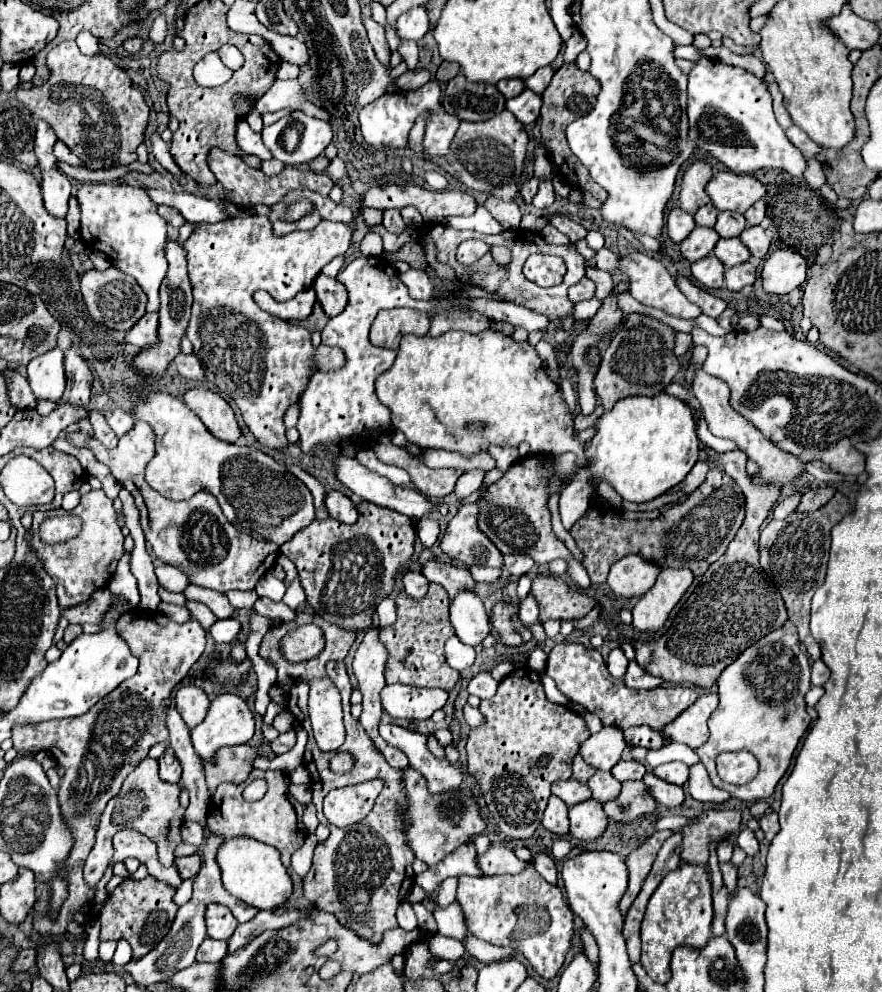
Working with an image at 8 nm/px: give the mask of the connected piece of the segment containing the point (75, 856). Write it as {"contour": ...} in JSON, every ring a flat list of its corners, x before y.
{"contour":[[133,609,119,619,117,629,119,629,121,637,129,643,131,653,139,657,139,671,131,679,123,681,115,691,111,691,107,697,103,697,101,703,95,703,85,715,43,721,43,723,37,723,37,725,17,725,17,729,13,729,13,733,11,733,13,747,17,751,21,751,21,749,41,751,41,749,45,749,65,769,65,775,61,777,57,797,59,797,59,805,61,805,61,815,65,817,65,825,69,825,69,831,73,833,73,849,69,853,69,861,65,861,65,879,69,881,69,899,65,899,65,905,61,905,61,909,57,911,57,917,51,919,49,917,49,885,41,885,39,899,33,907,33,931,43,935,43,937,65,935,67,925,71,921,81,921,83,923,83,919,75,919,75,915,85,911,87,903,95,903,95,911,97,911,99,905,105,907,105,903,109,901,111,895,107,891,107,883,113,877,113,867,109,867,105,871,103,881,99,883,101,885,101,901,95,901,99,889,93,889,93,887,85,885,85,881,83,881,83,863,85,863,85,859,87,859,87,855,93,847,99,817,101,817,107,801,121,789,127,775,147,757,151,745,167,741,169,731,167,731,165,721,167,721,167,709,169,709,169,703,171,703,171,691,175,689,175,685,179,685,179,681,189,673,191,665,205,651,205,635,207,633,197,623,197,619,191,619,189,623,179,625,179,623,171,621,169,617,159,617,159,611,137,611,137,609]]}

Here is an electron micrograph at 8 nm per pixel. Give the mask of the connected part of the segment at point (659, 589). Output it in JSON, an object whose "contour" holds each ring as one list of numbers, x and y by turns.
{"contour":[[663,569,657,583,631,609,633,629,643,635,655,635,667,621,673,607,681,601,693,581,689,569]]}

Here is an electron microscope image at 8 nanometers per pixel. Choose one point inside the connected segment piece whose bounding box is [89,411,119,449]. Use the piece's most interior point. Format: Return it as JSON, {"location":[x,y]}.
{"location":[103,432]}

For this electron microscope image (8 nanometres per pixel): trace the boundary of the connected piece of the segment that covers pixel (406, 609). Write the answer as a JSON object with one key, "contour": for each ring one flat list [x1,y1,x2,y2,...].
{"contour":[[431,583,429,593,421,601,413,601,411,597,407,597,407,593,399,593,395,603,397,603,397,621,389,627,379,629,379,639,389,651,385,669,387,683,453,689,459,679,459,671,447,665,443,651,445,641,455,635,453,625,449,621,447,591,441,585]]}

